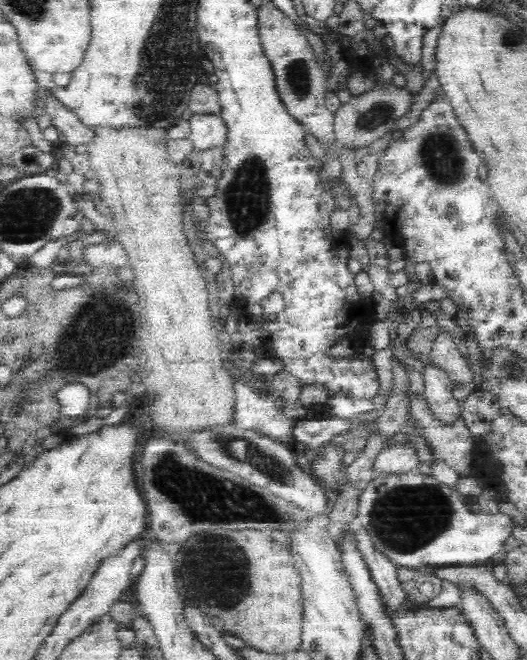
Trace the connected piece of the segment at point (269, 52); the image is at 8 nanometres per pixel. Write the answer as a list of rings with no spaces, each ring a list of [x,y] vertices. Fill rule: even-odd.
[[[272,2],[258,9],[258,29],[263,51],[276,75],[277,91],[290,116],[294,116],[322,145],[332,143],[335,140],[333,114],[326,109],[324,102],[326,74],[306,36]]]

